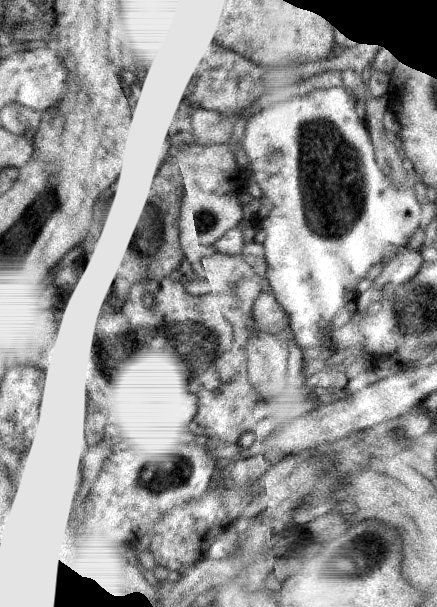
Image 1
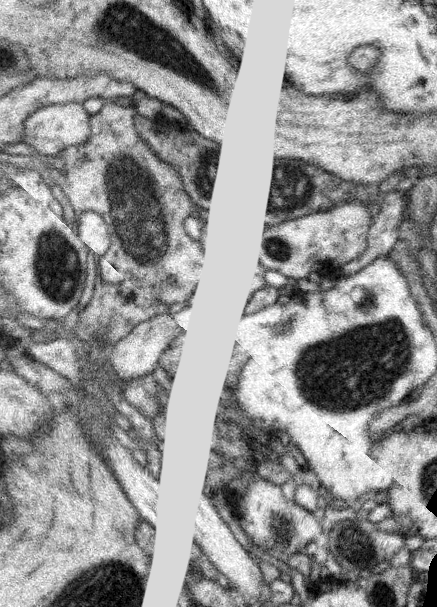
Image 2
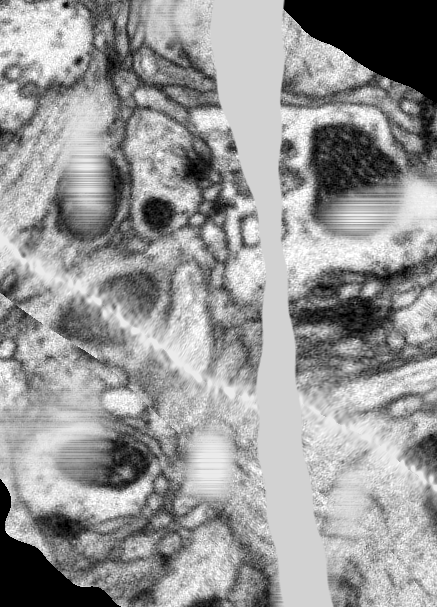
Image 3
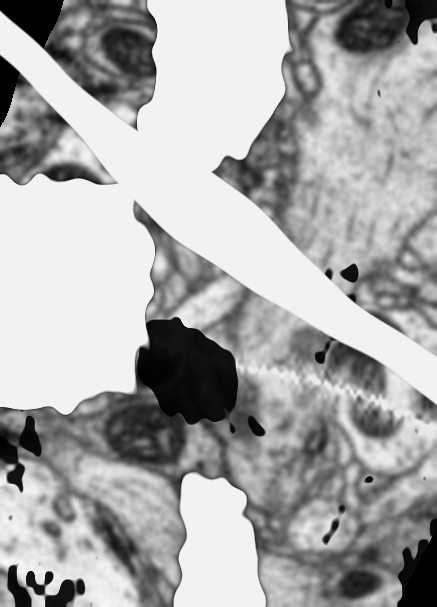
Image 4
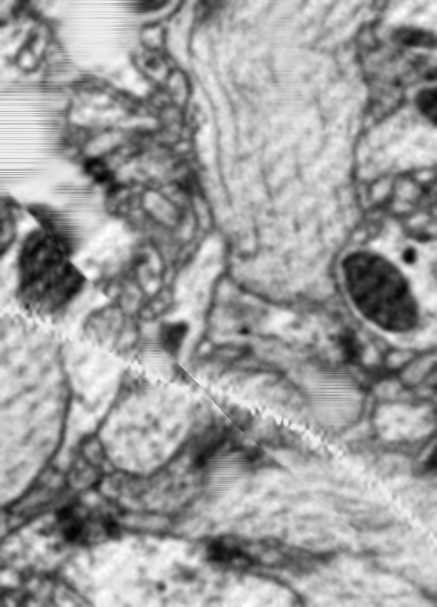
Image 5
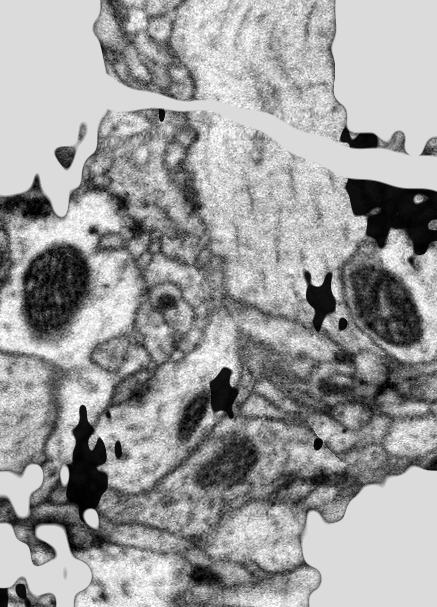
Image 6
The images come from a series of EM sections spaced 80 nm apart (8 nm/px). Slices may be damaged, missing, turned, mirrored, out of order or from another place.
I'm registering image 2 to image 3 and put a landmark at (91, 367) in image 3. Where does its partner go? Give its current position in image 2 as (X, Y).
(106, 191)

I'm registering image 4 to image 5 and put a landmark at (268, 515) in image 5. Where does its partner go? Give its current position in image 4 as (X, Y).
(146, 522)

